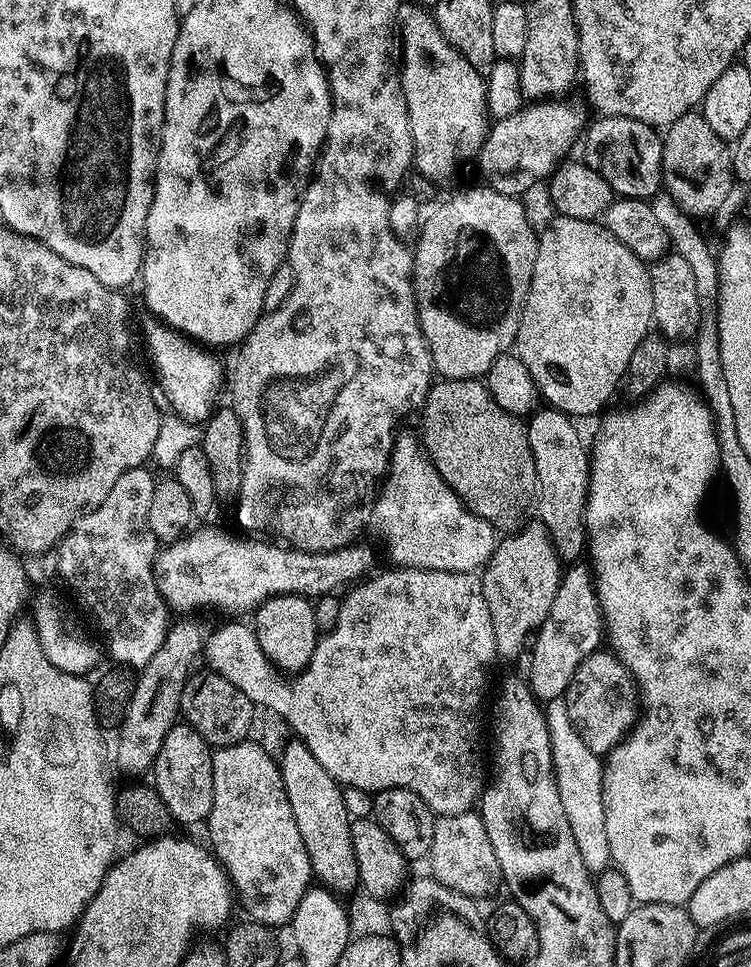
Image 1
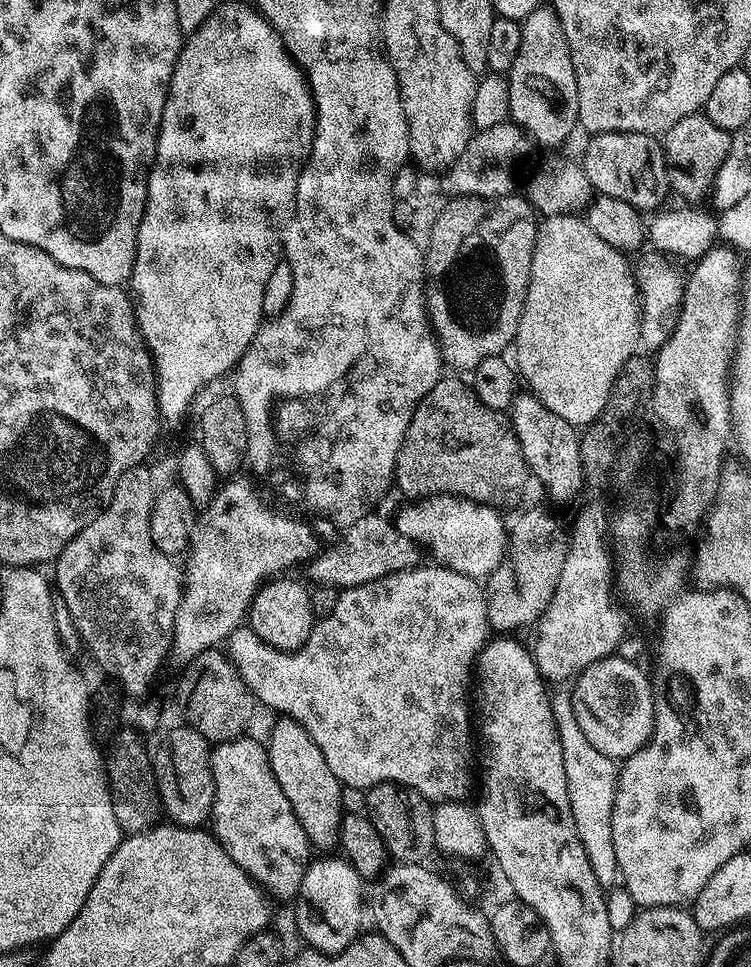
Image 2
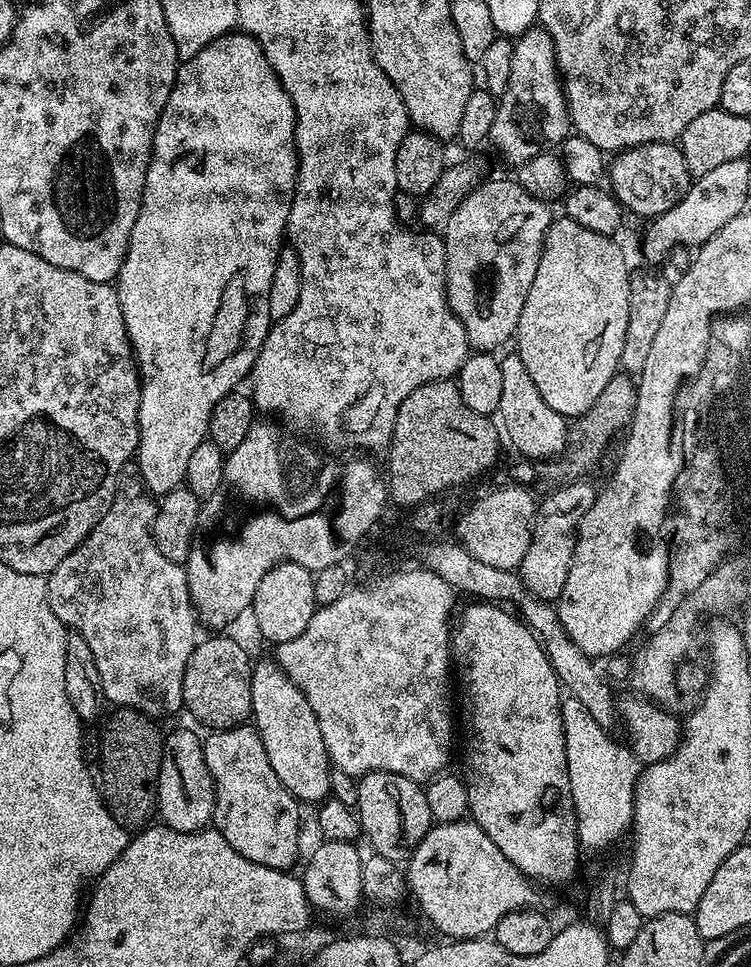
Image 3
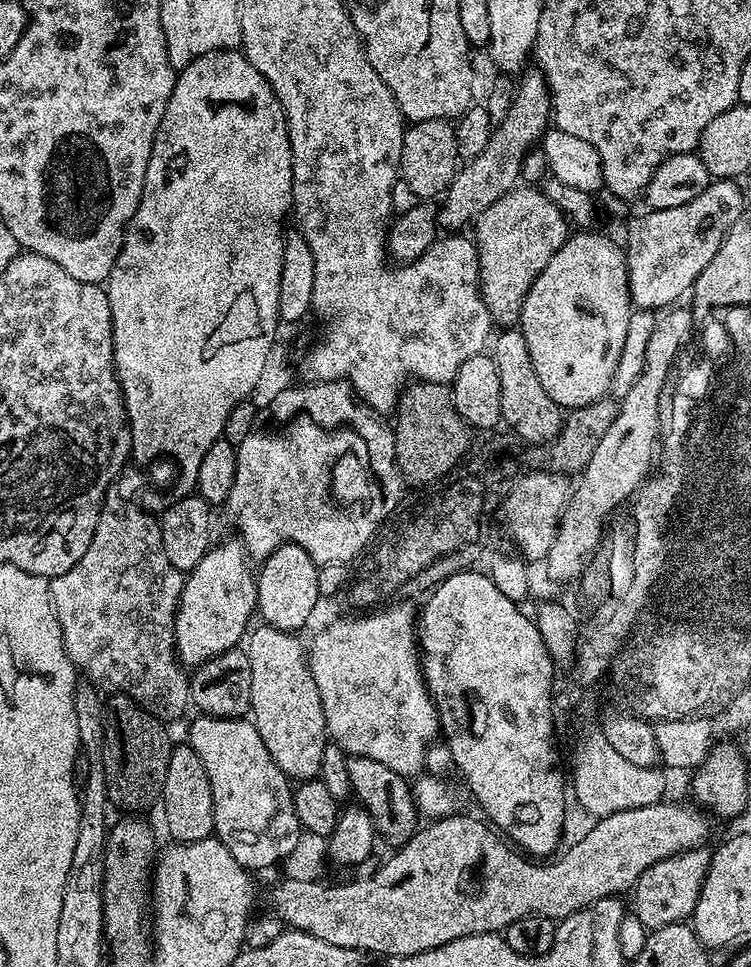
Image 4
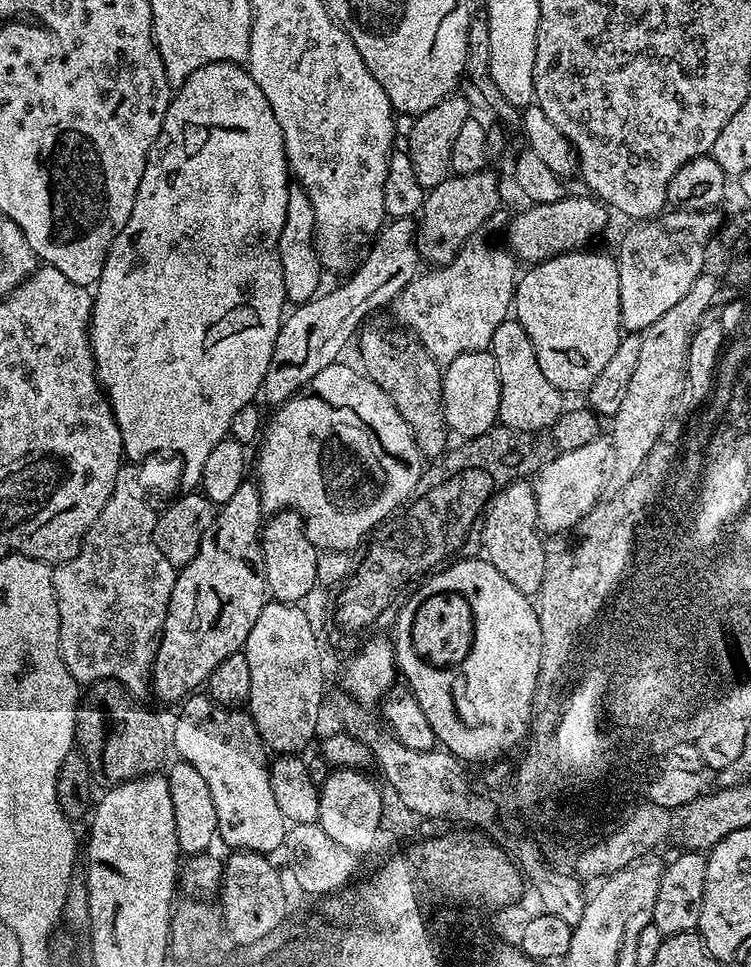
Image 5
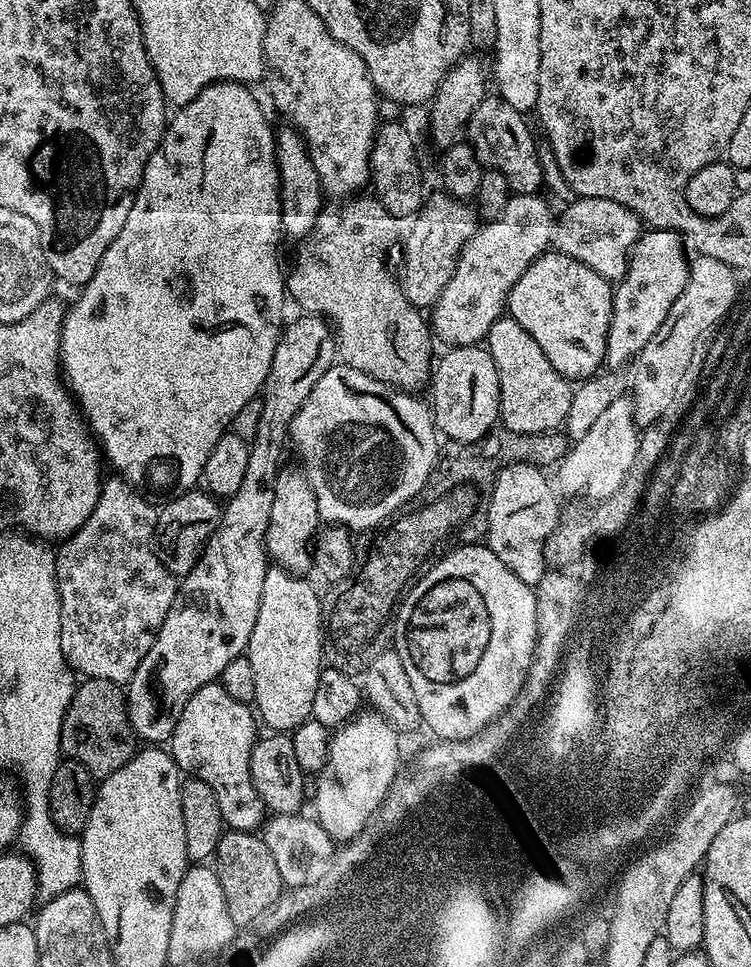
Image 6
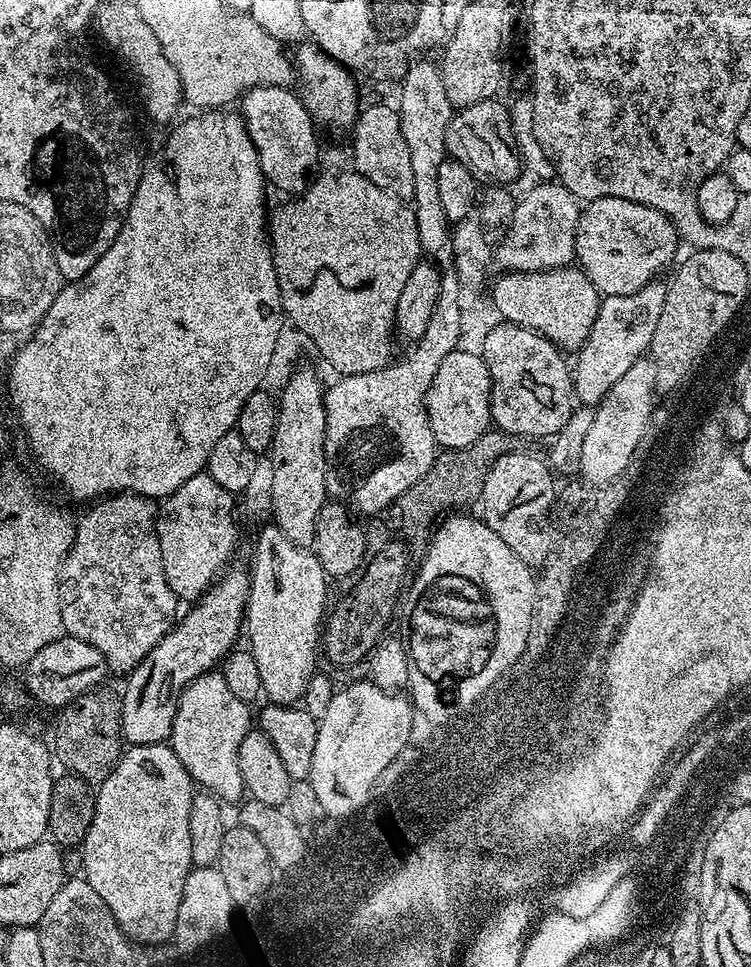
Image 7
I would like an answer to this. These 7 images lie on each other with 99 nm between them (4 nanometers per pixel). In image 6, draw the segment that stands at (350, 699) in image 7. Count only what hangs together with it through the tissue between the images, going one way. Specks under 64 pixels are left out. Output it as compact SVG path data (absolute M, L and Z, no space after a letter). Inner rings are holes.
M364 710L353 718L337 727L331 733L328 742L328 757L324 767L320 769L316 780L316 811L314 816L324 828L326 834L333 841L343 842L352 840L363 830L363 819L368 817L368 812L374 814L375 807L384 800L382 791L386 787L386 778L393 765L398 759L396 746L400 744L397 738L398 732L387 720L373 710Z

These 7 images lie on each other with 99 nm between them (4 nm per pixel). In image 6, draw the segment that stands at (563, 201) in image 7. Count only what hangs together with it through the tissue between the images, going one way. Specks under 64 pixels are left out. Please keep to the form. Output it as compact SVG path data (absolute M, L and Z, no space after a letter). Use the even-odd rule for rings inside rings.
M515 194L509 195L506 202L506 210L502 210L502 214L496 220L490 220L481 223L476 229L476 233L465 243L464 250L457 263L457 269L454 270L453 277L450 282L447 282L445 289L442 290L441 296L437 299L435 305L430 309L430 328L434 333L435 339L444 343L444 346L459 346L461 344L480 344L481 341L487 337L490 326L494 326L494 322L499 320L501 316L505 315L508 307L508 295L514 286L514 282L518 282L518 278L522 278L522 274L526 274L526 270L533 264L539 256L543 256L545 252L549 251L550 245L553 243L556 235L556 221L558 219L557 213L552 213L552 208L543 200L543 195L537 194L535 196L517 196Z

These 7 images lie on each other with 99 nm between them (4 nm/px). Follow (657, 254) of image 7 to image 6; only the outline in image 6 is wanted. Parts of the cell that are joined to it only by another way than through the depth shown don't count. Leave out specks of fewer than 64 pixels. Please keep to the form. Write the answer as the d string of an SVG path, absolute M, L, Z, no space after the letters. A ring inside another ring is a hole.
M581 196L569 203L556 221L555 251L569 256L602 274L610 282L618 282L628 272L632 251L642 235L642 221L626 206L610 202L610 198Z

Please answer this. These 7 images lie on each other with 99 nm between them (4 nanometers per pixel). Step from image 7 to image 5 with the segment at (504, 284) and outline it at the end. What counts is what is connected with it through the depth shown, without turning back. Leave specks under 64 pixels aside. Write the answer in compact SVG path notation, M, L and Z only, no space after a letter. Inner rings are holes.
M581 250L579 252L563 252L561 256L555 256L549 260L541 260L538 264L533 264L527 269L528 273L519 277L514 293L514 316L520 324L530 334L530 342L534 342L534 354L538 358L538 366L542 366L542 374L557 388L559 392L571 394L571 392L583 393L602 374L606 367L606 362L610 362L610 357L614 350L618 350L622 335L622 325L620 322L620 295L618 294L618 266L615 259L604 252L592 252L593 250Z

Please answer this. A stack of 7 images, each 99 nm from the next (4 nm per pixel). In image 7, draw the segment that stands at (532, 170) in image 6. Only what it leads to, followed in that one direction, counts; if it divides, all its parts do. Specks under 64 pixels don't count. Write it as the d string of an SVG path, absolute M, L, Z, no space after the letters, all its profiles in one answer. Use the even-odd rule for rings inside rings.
M495 99L478 102L476 105L459 109L453 115L452 121L446 130L445 146L447 155L453 160L460 160L477 177L488 179L500 186L511 185L511 180L516 180L522 173L522 157L517 149L516 142L512 138L512 113L509 105L496 104Z

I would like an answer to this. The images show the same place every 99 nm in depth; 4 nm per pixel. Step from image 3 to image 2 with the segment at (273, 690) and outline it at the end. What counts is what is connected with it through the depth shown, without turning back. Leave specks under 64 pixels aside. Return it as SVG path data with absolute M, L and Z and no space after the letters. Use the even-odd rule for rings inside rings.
M280 718L266 739L266 747L274 778L278 778L282 794L286 794L290 806L294 806L294 814L298 822L302 822L302 830L306 830L309 843L315 849L335 849L340 834L340 820L345 814L340 793L342 785L338 778L334 778L334 774L330 774L330 766L326 766L326 758L322 758L322 750L318 750L314 738L306 734L297 720Z

